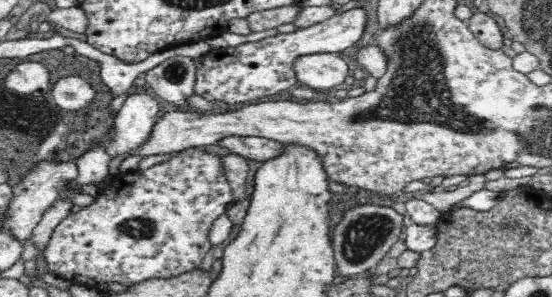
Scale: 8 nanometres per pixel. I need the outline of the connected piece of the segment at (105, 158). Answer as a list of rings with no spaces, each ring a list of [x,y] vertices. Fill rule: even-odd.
[[[94,146],[85,154],[82,154],[74,162],[79,170],[77,176],[78,184],[95,184],[104,178],[107,178],[108,166],[110,166],[111,157],[107,154],[105,147]]]

